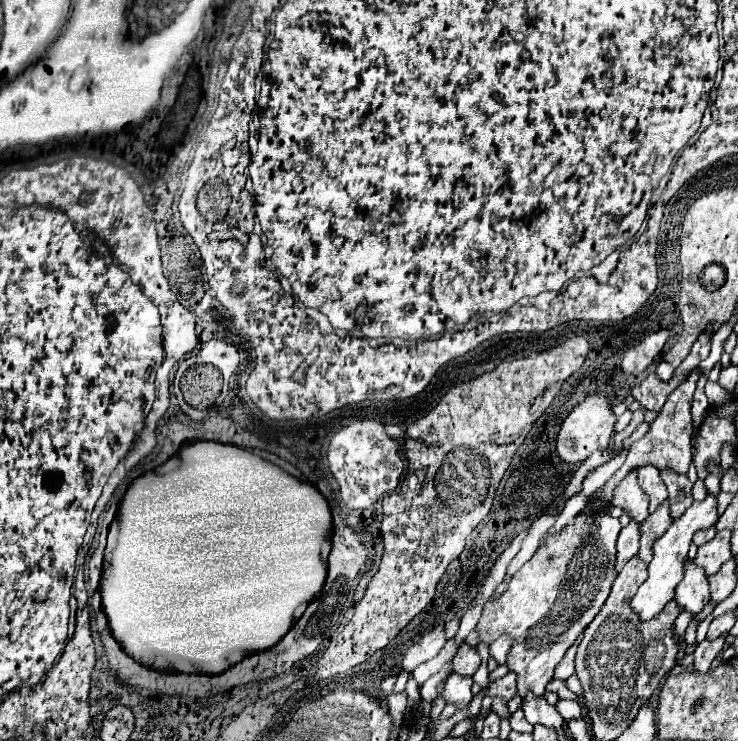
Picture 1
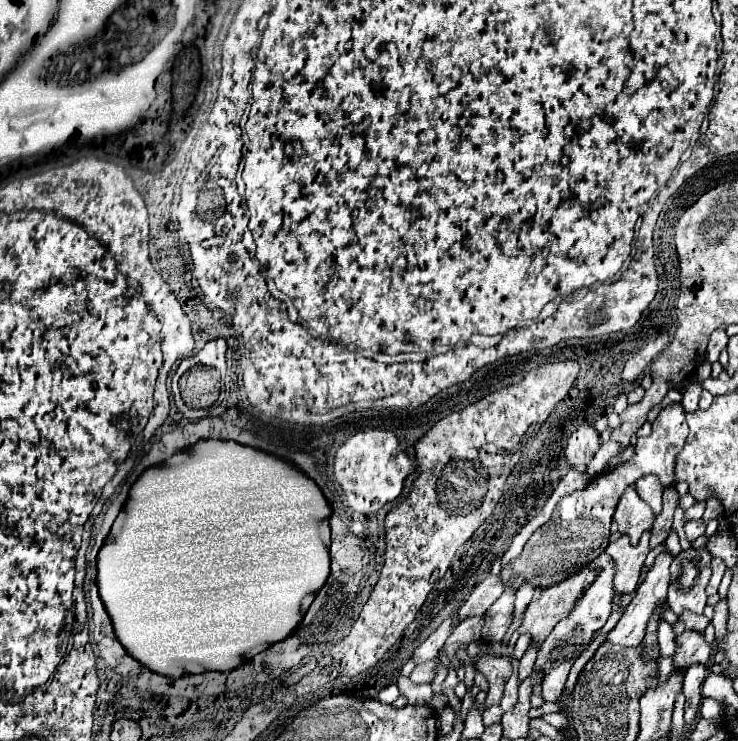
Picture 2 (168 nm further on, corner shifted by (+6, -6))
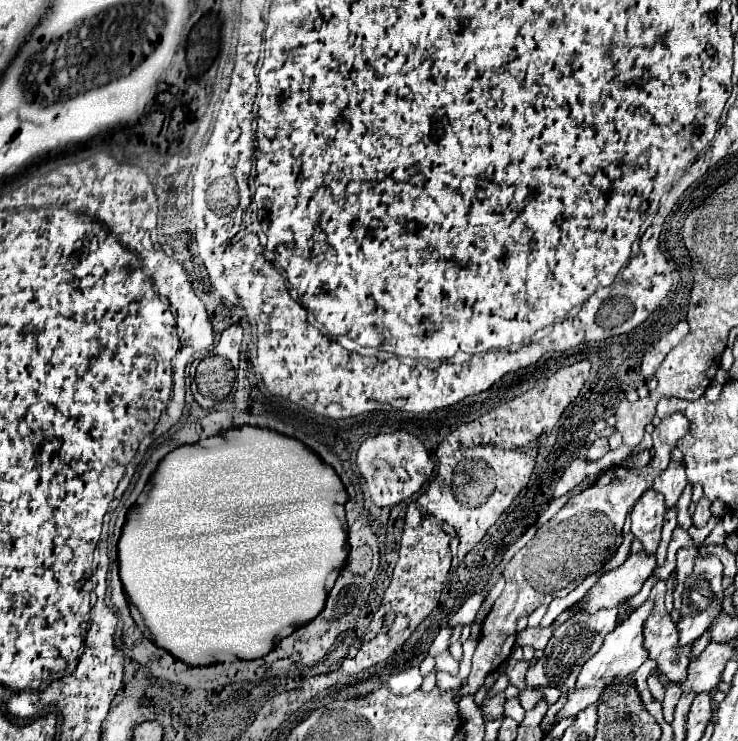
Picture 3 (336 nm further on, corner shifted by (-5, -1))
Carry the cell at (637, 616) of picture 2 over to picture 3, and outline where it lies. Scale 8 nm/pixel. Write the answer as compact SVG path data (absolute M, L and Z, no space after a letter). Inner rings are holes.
M645 601L639 609L633 611L633 615L617 625L617 629L611 633L611 635L605 635L605 641L603 641L603 647L599 649L599 653L595 653L581 669L579 677L577 677L577 683L575 683L575 689L569 691L569 699L567 699L567 705L563 707L563 711L557 715L557 721L561 721L563 717L575 717L579 711L587 709L589 705L597 703L605 691L607 685L611 685L613 681L617 679L623 679L631 673L637 671L637 667L647 659L647 651L643 649L643 621L647 619L647 615L651 613L651 601Z

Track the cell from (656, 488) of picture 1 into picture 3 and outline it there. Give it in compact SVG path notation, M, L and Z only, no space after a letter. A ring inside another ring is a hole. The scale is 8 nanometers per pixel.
M671 461L669 467L655 479L653 483L653 489L657 493L663 493L665 495L665 505L671 509L679 495L683 493L683 489L687 487L687 475L685 475L685 467L683 463L677 463L677 461Z

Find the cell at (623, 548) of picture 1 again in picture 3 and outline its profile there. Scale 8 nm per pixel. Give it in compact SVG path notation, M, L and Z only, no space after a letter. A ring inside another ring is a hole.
M601 609L593 615L573 615L569 617L563 625L559 625L553 633L553 637L549 639L543 657L529 667L525 681L531 689L537 687L563 687L563 689L571 689L575 687L575 679L583 667L583 663L587 663L587 659L591 659L591 655L595 655L599 651L599 647L603 645L603 637L607 633L611 633L617 627L617 609Z

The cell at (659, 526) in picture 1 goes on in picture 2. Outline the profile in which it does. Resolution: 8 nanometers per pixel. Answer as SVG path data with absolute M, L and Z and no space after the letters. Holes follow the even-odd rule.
M650 530L644 532L644 536L640 538L640 542L636 546L630 544L628 536L620 536L616 542L610 542L606 552L612 556L612 560L616 562L616 576L614 576L614 592L634 592L638 578L640 578L640 570L644 566L644 560L650 552L648 546L650 540Z

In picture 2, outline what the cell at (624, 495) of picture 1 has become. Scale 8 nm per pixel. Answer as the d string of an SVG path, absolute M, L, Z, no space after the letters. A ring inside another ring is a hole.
M626 488L616 506L614 520L618 522L618 530L622 534L628 534L630 542L636 544L640 540L642 532L652 528L654 514L652 514L650 506L636 494L634 488Z

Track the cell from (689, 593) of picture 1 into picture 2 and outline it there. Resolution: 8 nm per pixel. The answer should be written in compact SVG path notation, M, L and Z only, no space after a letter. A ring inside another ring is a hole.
M684 610L680 614L680 622L684 622L684 626L688 630L698 630L698 632L704 632L706 626L708 626L706 616L700 616L700 614L694 614L694 612L688 612L688 610Z

